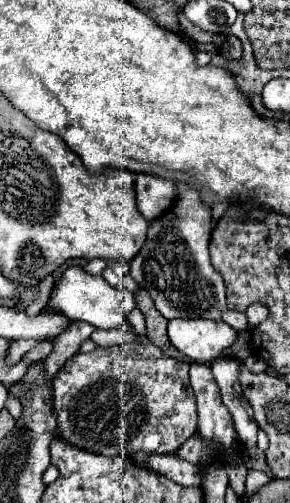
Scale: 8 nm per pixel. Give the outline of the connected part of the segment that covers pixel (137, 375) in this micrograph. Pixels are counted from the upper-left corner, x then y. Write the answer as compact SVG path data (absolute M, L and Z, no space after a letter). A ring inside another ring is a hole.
M123 344L97 348L91 354L79 352L57 372L53 394L59 434L67 442L95 454L173 454L189 436L195 434L195 394L189 384L189 364L163 354L155 344Z

